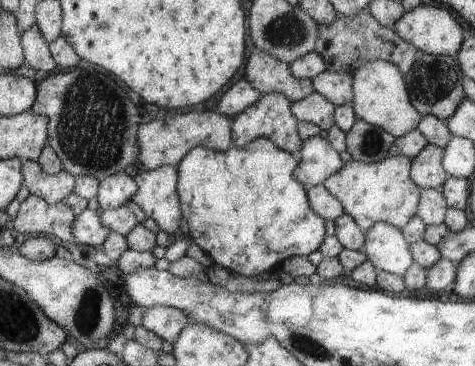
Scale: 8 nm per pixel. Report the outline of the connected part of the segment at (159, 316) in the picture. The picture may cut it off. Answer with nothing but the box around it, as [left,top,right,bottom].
[142,305,189,342]

